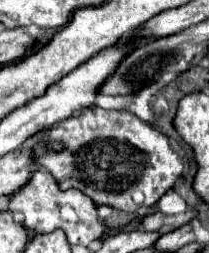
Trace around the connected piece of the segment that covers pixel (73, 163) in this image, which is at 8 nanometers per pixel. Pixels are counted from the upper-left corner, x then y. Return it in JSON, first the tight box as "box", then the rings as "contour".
{"box":[35,107,185,213],"contour":[[[91,107],[81,115],[65,119],[59,127],[53,127],[45,135],[35,135],[37,145],[47,145],[47,141],[63,141],[65,151],[53,153],[47,147],[35,147],[39,165],[45,167],[57,181],[61,189],[79,189],[89,195],[97,205],[109,205],[127,213],[135,213],[139,207],[153,207],[183,175],[185,161],[183,157],[171,147],[169,139],[155,127],[141,121],[137,115],[129,111],[105,111],[101,107]]]}

